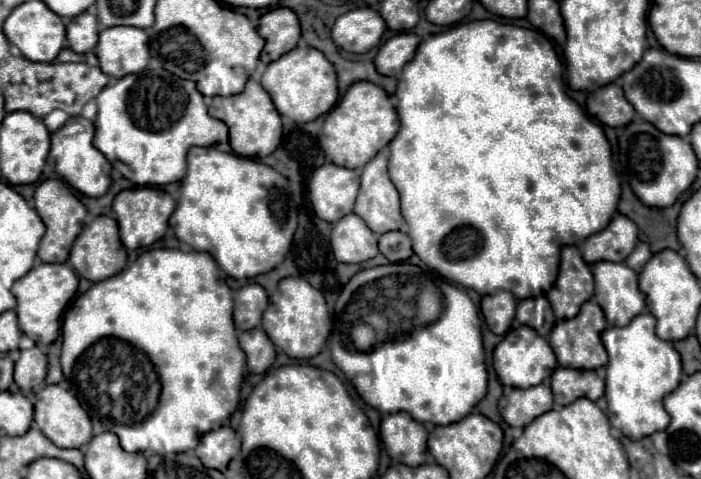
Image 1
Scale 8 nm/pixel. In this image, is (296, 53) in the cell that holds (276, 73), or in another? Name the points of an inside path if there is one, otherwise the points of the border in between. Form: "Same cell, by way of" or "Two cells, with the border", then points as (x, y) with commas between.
Same cell, by way of (274, 71)

